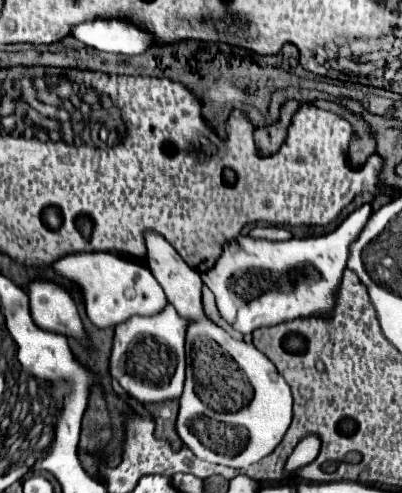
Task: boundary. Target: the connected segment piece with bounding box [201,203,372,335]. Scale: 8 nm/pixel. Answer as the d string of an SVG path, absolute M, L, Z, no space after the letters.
M366 203L352 211L334 231L322 237L310 239L288 239L288 241L266 241L254 239L250 235L238 235L234 241L228 241L222 249L222 255L214 267L201 273L202 282L214 293L216 306L220 315L240 333L252 333L258 327L272 327L290 319L300 317L330 317L336 303L336 293L342 281L342 273L346 269L348 247L354 237L358 237L358 229L370 217L372 207Z

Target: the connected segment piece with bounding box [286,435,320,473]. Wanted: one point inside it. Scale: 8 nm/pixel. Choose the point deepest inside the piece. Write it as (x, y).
(306, 451)

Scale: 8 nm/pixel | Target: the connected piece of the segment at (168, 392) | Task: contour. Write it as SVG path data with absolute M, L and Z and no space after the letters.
M168 305L162 313L152 317L130 317L128 321L116 325L113 344L109 358L109 373L115 378L128 395L138 399L140 403L160 403L166 399L178 399L184 385L184 337L186 325L182 325L182 317L174 313L174 307Z

